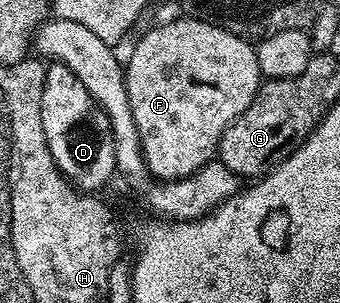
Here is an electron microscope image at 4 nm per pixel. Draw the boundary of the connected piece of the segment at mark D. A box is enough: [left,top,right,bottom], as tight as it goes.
[41,64,117,194]

